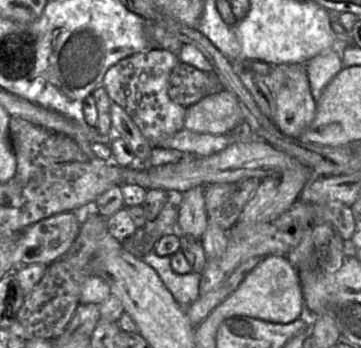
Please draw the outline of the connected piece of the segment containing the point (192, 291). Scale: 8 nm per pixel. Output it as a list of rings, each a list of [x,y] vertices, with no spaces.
[[[154,251],[149,252],[142,260],[156,271],[164,286],[184,308],[199,297],[201,274],[196,272],[178,274],[170,266],[169,255],[159,256]]]

